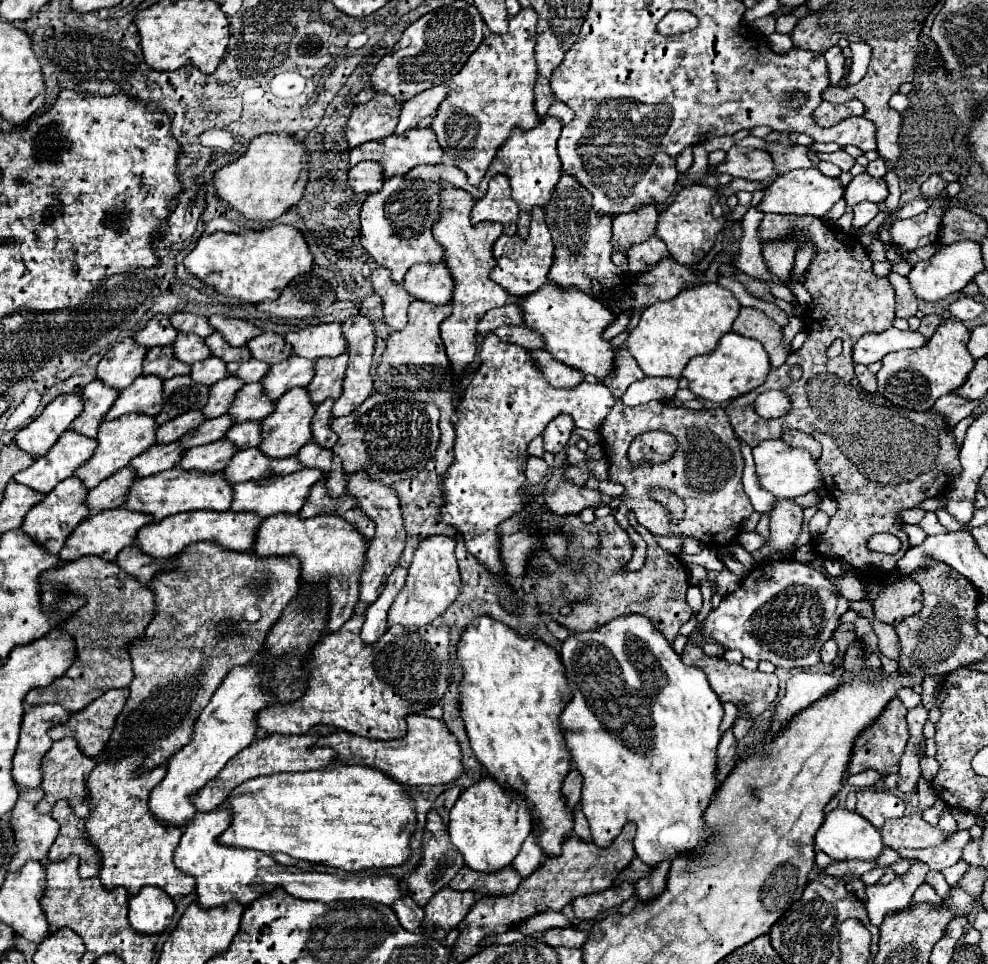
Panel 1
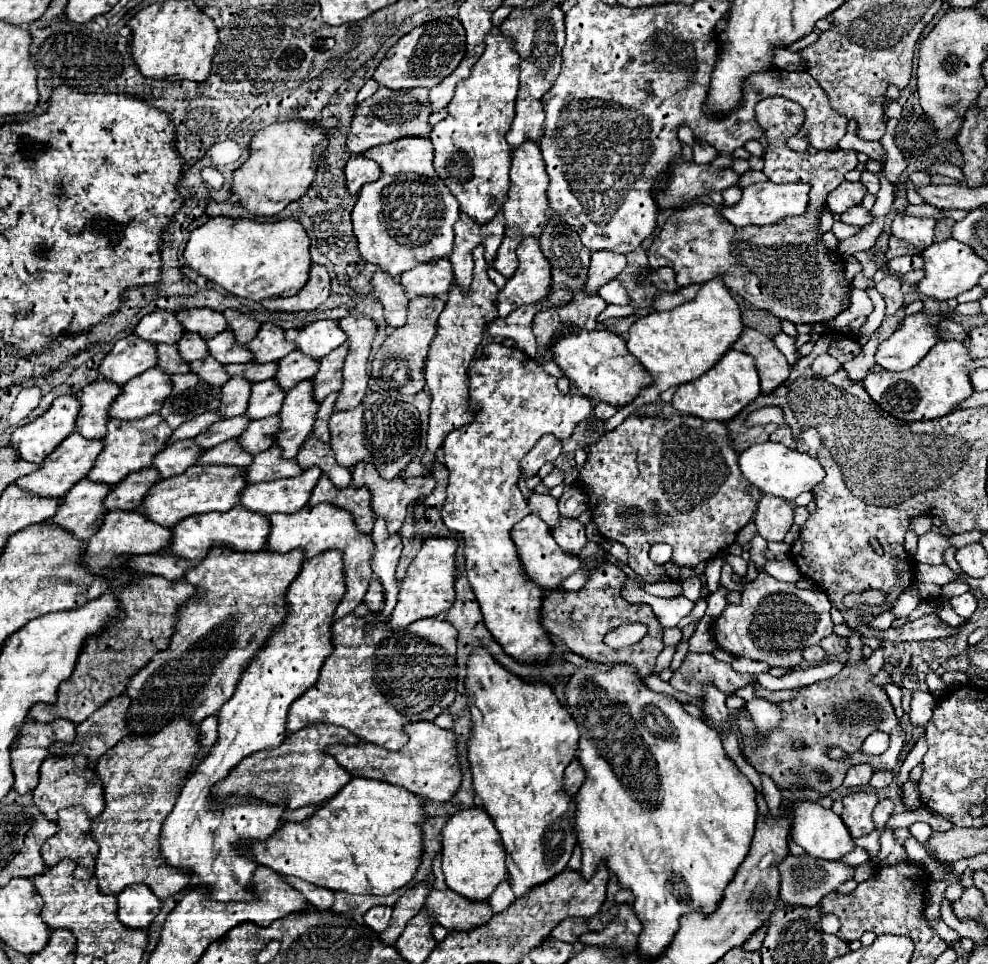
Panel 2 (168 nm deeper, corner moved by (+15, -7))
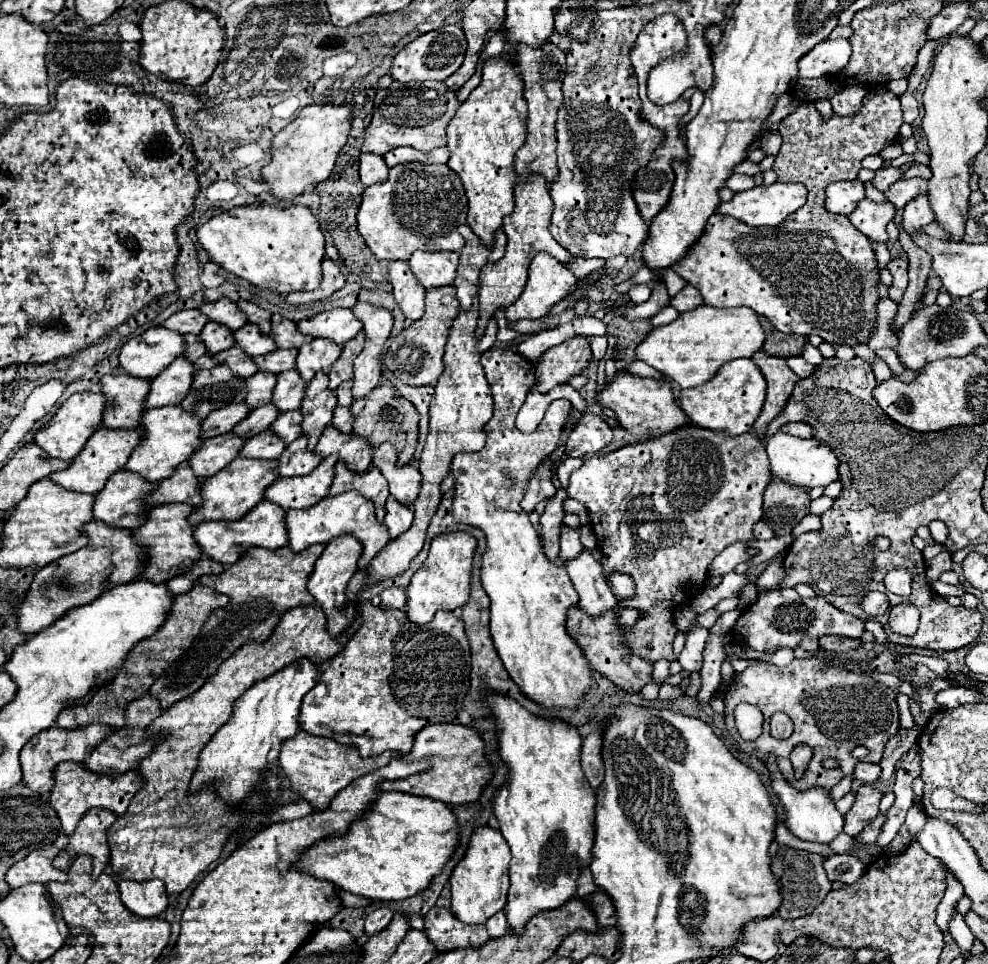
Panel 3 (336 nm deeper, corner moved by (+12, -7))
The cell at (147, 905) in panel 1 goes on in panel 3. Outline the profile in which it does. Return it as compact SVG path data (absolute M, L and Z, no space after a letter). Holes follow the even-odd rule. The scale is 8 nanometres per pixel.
M118 880L118 890L124 906L140 918L156 918L168 906L168 894L160 880Z

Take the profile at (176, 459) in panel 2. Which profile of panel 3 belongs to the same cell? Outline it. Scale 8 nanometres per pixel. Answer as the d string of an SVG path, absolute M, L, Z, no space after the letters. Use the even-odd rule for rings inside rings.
M220 434L214 438L206 438L188 458L188 464L198 478L206 478L208 474L216 474L216 470L222 470L232 458L236 458L242 438L236 438L236 434Z

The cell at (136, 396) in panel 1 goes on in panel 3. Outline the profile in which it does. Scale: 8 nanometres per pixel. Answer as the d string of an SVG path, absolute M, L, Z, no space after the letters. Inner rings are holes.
M176 358L168 368L164 368L156 378L150 378L150 390L144 400L144 410L180 404L192 384L192 374L196 368L186 358Z

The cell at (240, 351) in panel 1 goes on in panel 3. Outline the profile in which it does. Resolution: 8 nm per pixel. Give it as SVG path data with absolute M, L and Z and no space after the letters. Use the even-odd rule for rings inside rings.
M244 324L240 330L236 330L234 340L236 340L236 346L240 346L248 356L260 356L276 350L276 344L272 342L272 338L260 334L260 330L256 330L256 326L252 324Z

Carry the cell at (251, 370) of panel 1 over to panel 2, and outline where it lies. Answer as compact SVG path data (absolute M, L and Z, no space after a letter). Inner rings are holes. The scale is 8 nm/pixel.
M259 362L229 364L225 366L225 371L231 377L245 376L251 382L261 382L261 380L273 378L273 374L277 372L277 362L267 362L267 364L259 364Z

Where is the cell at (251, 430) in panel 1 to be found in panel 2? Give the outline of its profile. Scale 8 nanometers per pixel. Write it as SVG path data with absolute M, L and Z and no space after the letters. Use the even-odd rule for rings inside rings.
M269 416L263 420L253 420L237 440L245 452L259 454L261 450L269 450L273 446L273 436L277 436L277 430L279 430L279 418Z

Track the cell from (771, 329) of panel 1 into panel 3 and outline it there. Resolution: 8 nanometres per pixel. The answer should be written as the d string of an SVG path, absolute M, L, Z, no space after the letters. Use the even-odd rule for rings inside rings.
M758 350L752 356L752 360L762 370L764 378L768 382L764 408L762 408L760 416L756 418L756 422L754 422L754 432L760 436L760 430L764 430L764 426L772 418L776 418L776 414L780 412L780 406L784 406L784 402L788 400L788 394L792 394L792 386L796 384L798 376L786 366L784 358L770 356L764 350Z

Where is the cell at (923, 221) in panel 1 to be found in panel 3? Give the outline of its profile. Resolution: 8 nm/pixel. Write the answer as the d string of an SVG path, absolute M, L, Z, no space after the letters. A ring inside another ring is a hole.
M926 196L914 198L912 202L908 202L904 206L904 214L902 214L902 228L908 234L916 234L922 232L924 226L928 226L932 222L932 208Z

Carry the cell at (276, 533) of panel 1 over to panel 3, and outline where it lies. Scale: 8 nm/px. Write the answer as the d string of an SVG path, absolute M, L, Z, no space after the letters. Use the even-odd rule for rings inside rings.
M344 492L340 496L322 498L318 504L306 510L288 510L286 512L286 530L288 530L288 546L294 552L302 552L304 548L312 544L328 544L336 536L356 536L362 542L362 556L358 560L358 570L366 570L372 562L372 558L388 544L388 534L384 530L384 524L378 524L372 502L368 502L364 496L352 492Z

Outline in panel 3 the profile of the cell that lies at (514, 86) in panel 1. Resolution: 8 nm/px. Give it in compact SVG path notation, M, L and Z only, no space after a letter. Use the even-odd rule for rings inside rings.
M488 58L482 68L482 82L462 102L462 106L458 108L458 112L454 114L454 118L446 128L446 140L450 150L448 166L456 170L456 174L464 184L468 198L468 226L476 236L482 238L486 246L492 246L494 232L502 226L502 218L514 210L514 184L518 180L518 174L514 170L514 154L524 144L526 138L524 124L526 124L526 106L522 98L522 76L508 60Z

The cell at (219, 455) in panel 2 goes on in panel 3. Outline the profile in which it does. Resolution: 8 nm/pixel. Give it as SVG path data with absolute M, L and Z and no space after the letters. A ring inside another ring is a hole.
M264 430L248 440L244 440L244 446L240 448L238 456L242 458L258 458L258 460L276 460L280 456L280 450L284 450L284 442L276 438L270 430Z

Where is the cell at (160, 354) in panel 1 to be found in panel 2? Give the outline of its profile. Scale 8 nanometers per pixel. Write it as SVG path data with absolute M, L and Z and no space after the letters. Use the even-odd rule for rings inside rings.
M157 344L157 366L167 374L185 374L189 372L189 364L181 358L177 344Z

